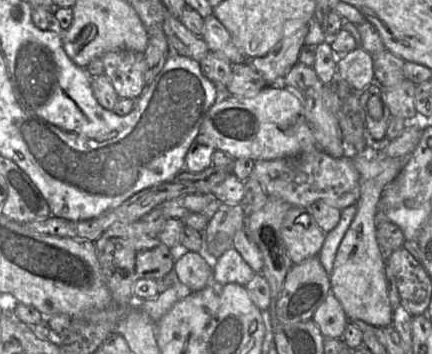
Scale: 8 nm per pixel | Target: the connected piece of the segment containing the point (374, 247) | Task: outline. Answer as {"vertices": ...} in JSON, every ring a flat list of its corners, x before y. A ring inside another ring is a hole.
{"vertices":[[374,149,369,150,369,153,358,153,352,158,360,176,360,196,355,204,357,212,339,245,330,275,331,293,340,302,349,321,361,320,376,328,392,325,393,310,385,272,387,257,384,257,377,242,375,216,384,189,400,174,407,158,377,155]]}

